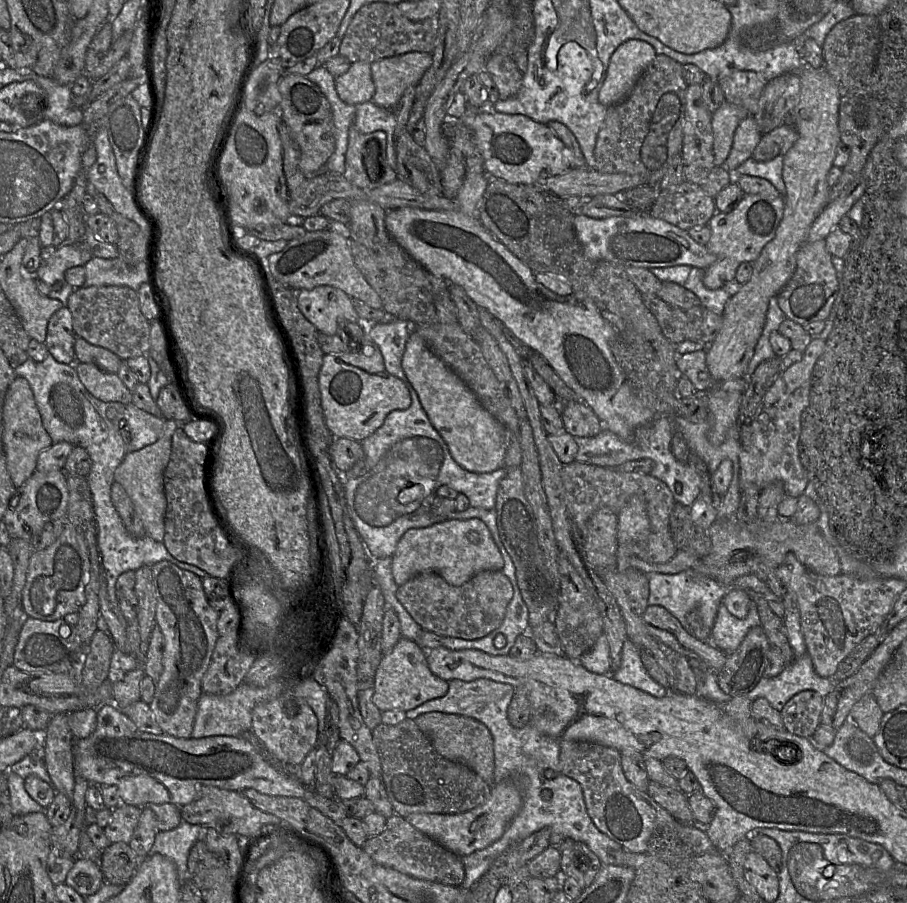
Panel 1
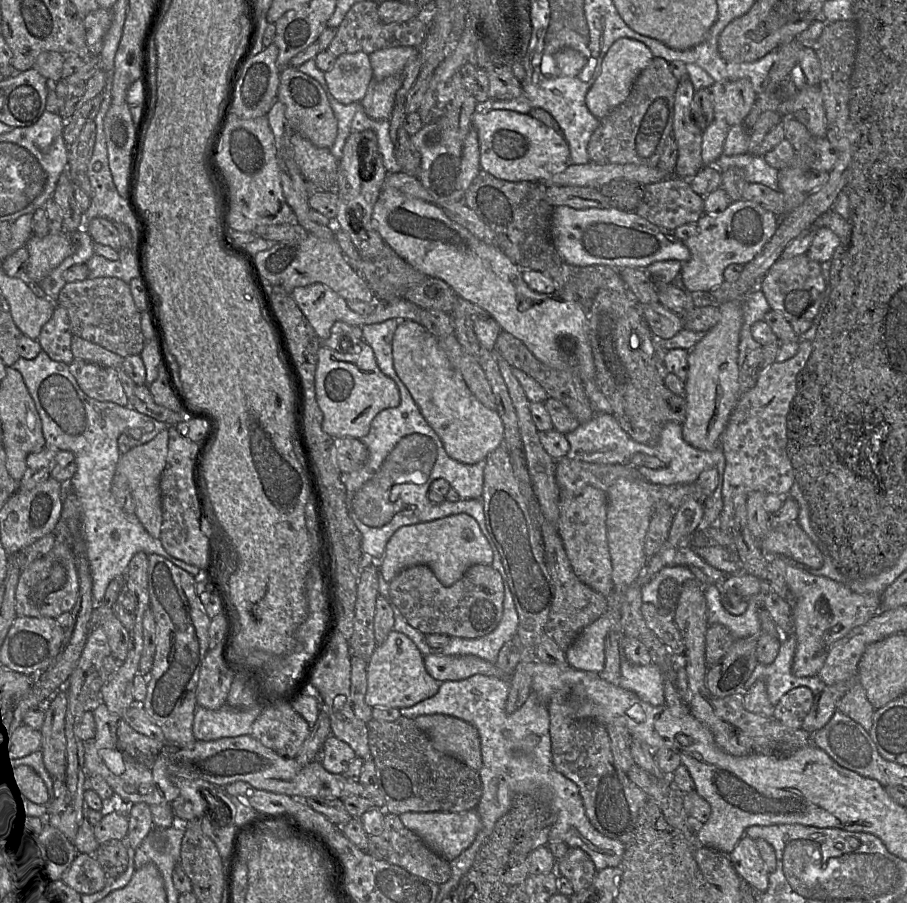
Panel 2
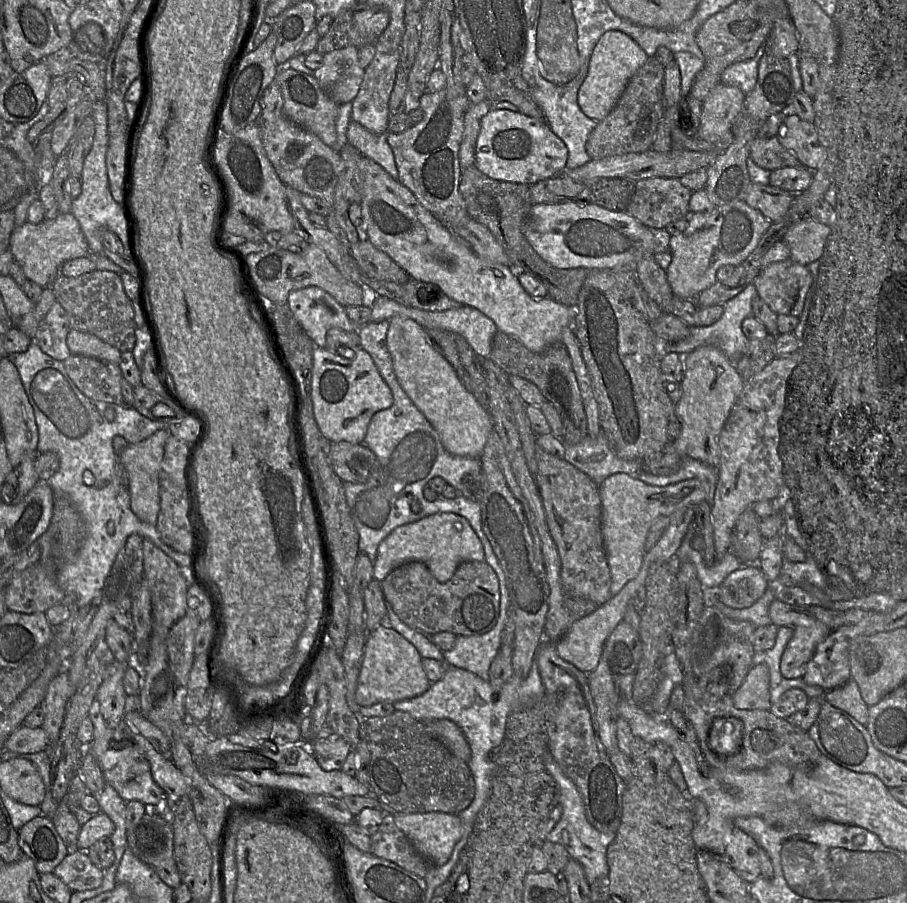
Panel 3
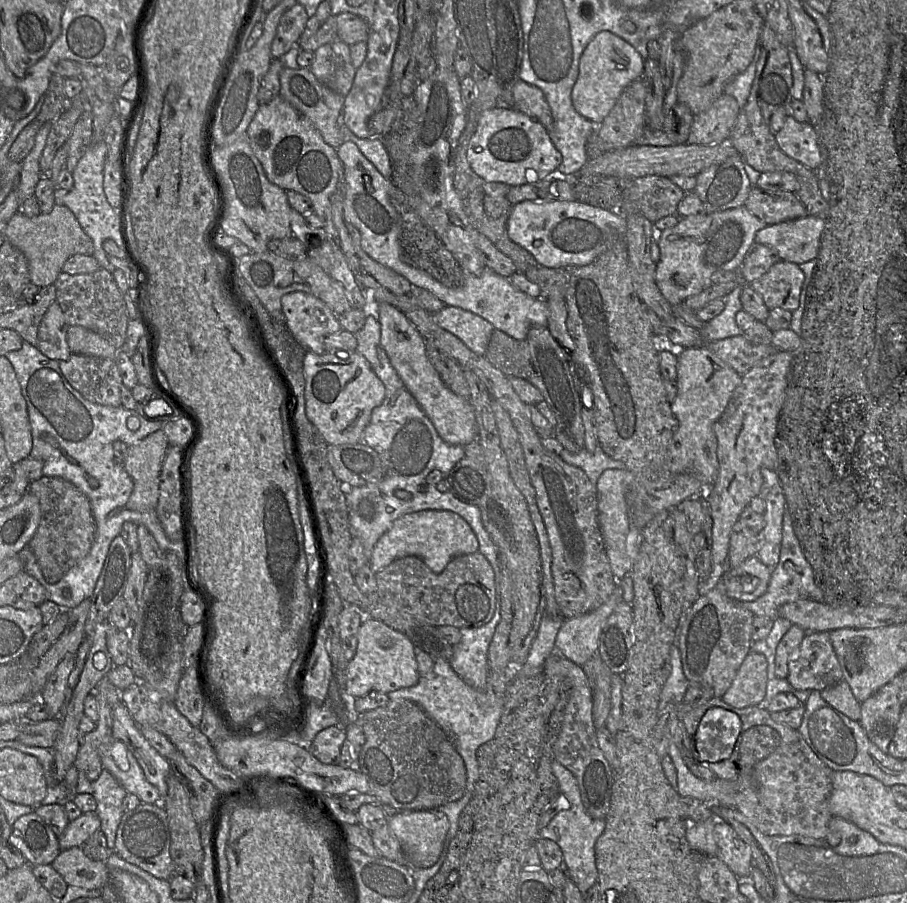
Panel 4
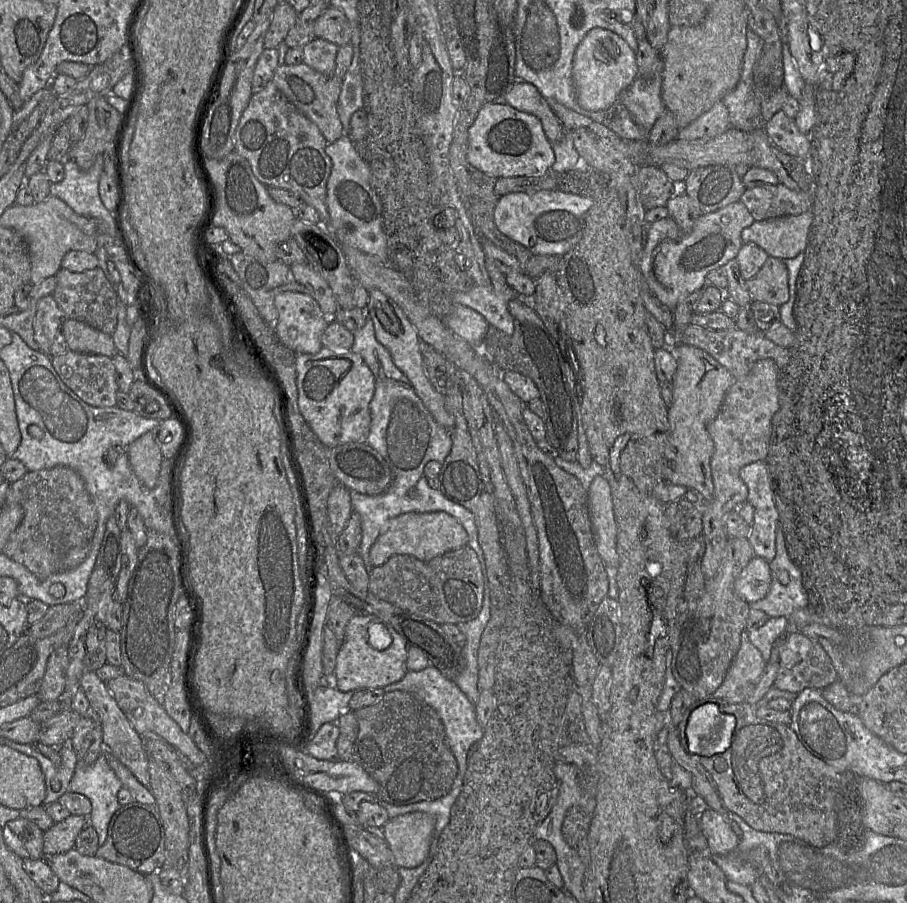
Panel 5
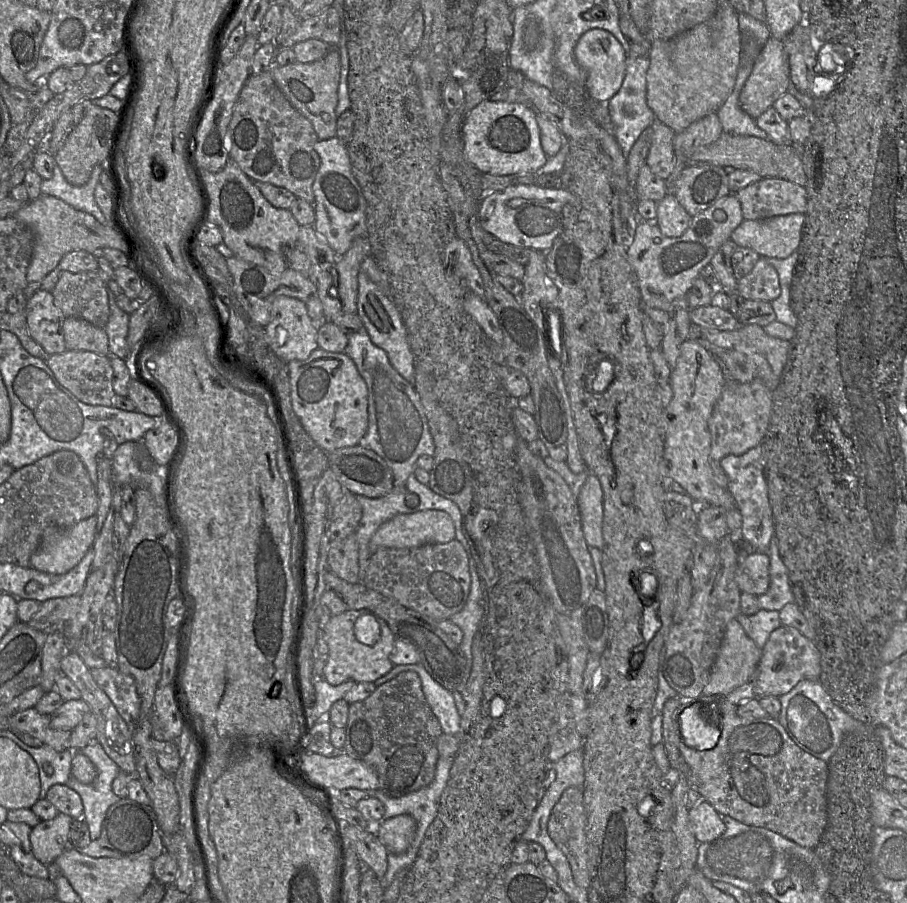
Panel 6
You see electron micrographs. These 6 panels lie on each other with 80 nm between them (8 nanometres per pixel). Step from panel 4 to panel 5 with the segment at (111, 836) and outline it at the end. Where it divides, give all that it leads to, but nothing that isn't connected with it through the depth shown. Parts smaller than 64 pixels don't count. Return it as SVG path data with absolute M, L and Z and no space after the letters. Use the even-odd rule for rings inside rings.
M107 753L100 754L91 765L77 760L68 791L80 793L90 800L92 809L87 817L88 824L97 832L100 846L106 841L113 814L121 806L118 792L122 786L108 763Z

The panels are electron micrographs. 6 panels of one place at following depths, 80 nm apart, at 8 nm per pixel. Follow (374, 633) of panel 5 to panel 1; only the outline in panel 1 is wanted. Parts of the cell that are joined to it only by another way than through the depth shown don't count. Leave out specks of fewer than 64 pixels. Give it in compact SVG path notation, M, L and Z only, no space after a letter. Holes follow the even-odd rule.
M402 637L392 651L384 655L375 674L373 703L380 711L407 712L419 705L445 696L448 681L435 676L426 662L426 651L417 643Z

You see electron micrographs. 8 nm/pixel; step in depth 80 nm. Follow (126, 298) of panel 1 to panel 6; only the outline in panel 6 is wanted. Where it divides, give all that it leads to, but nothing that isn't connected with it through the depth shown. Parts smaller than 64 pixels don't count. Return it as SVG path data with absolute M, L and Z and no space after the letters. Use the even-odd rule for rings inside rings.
M61 270L51 293L65 317L105 327L110 315L108 288L97 271L72 273Z

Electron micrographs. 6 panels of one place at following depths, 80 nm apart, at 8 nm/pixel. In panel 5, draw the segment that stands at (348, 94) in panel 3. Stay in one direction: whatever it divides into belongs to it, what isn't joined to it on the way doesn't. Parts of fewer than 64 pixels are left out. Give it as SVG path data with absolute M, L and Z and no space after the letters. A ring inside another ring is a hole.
M315 38L303 47L303 63L324 75L334 75L339 46Z

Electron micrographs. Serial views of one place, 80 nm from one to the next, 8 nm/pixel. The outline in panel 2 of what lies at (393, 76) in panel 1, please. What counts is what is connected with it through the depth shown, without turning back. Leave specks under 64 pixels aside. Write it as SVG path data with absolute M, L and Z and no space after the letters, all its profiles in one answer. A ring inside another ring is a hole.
M392 47L371 53L369 60L374 79L401 75L405 66L419 55L419 50L413 47Z

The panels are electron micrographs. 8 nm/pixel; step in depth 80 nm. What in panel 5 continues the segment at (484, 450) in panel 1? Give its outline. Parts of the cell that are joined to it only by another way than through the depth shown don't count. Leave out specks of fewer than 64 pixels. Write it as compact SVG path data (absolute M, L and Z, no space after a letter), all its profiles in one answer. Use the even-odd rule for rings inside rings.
M373 289L368 291L368 302L365 307L367 317L372 320L377 341L390 353L395 366L407 377L418 397L429 410L436 423L448 430L452 429L455 419L446 409L444 396L436 391L429 381L423 366L421 353L422 341L417 330L407 318L401 307L381 291Z

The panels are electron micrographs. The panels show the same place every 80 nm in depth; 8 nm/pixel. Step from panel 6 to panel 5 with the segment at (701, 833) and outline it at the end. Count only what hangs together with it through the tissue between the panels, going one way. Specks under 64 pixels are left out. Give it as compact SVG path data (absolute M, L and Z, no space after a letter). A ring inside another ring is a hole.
M706 807L697 820L707 839L709 855L726 855L737 848L739 837L722 814Z

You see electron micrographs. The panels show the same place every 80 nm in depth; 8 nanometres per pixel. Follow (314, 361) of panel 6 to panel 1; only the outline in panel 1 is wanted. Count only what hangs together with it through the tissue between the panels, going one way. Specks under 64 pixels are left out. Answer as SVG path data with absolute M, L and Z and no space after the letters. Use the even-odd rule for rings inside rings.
M375 343L345 353L324 355L318 383L325 424L334 438L361 442L383 425L388 414L408 409L412 403L404 382L387 372Z

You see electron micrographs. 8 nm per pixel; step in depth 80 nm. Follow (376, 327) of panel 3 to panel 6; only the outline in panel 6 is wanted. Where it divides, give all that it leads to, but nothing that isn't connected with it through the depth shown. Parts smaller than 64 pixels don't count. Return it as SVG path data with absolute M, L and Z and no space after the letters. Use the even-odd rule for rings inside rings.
M364 326L358 332L348 336L344 352L353 360L367 386L368 428L361 445L380 456L390 467L394 476L391 491L382 497L368 498L355 495L362 508L362 516L355 532L360 570L367 569L370 539L382 524L398 514L411 514L424 510L442 510L449 514L455 525L459 542L462 543L468 557L473 556L478 567L478 556L474 546L471 546L466 537L463 517L458 506L450 499L435 493L428 485L419 482L413 475L417 468L417 459L421 455L433 456L435 451L426 414L414 386L394 369L387 353L372 343Z

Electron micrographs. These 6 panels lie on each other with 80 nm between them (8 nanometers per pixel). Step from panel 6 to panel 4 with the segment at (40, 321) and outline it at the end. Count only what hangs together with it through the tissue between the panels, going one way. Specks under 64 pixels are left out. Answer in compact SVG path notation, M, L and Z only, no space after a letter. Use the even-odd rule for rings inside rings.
M56 300L48 307L37 334L37 348L46 357L61 361L72 354L67 343L69 324Z

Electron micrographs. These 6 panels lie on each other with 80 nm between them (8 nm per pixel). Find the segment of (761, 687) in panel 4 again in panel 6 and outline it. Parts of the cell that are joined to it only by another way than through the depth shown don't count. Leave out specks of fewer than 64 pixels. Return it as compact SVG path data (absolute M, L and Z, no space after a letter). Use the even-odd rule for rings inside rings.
M736 619L729 621L703 694L709 697L728 695L753 679L760 659L761 649L748 637L743 626Z

